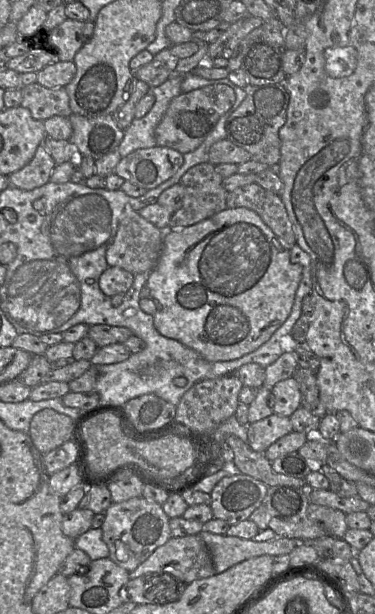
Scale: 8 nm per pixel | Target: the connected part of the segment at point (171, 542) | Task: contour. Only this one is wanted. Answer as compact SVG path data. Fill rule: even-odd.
M198 535L171 537L129 573L135 578L150 572L172 574L185 584L216 574L210 552Z

